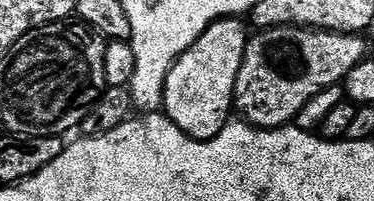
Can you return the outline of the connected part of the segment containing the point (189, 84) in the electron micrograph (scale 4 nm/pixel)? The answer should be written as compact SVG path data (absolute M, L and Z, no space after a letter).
M239 18L216 20L204 30L201 38L197 38L197 42L193 42L193 46L189 46L187 52L179 55L169 70L163 91L162 111L194 140L217 138L217 134L221 134L221 130L232 119L237 74L241 70L249 39L248 25L243 25L243 22Z

